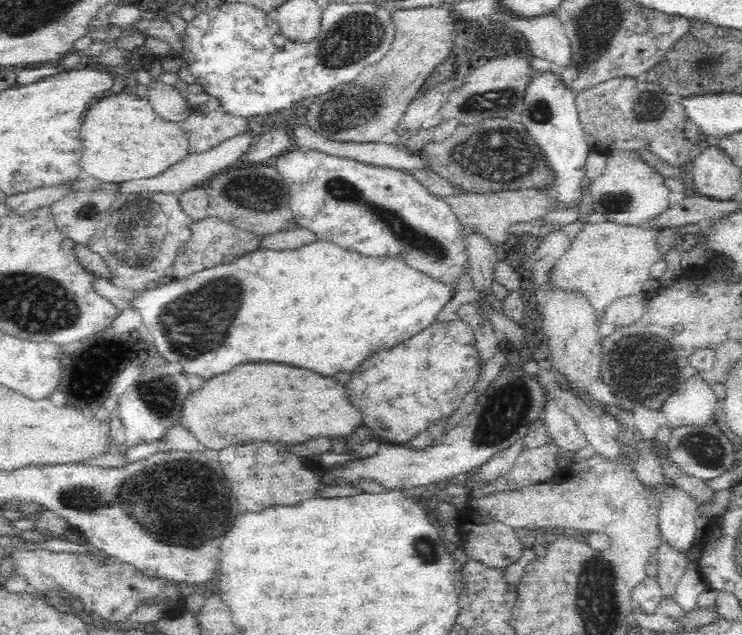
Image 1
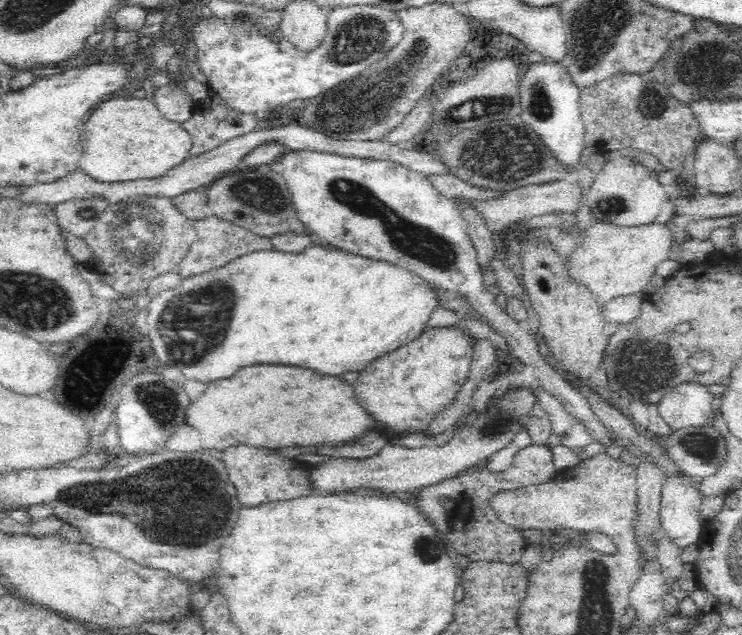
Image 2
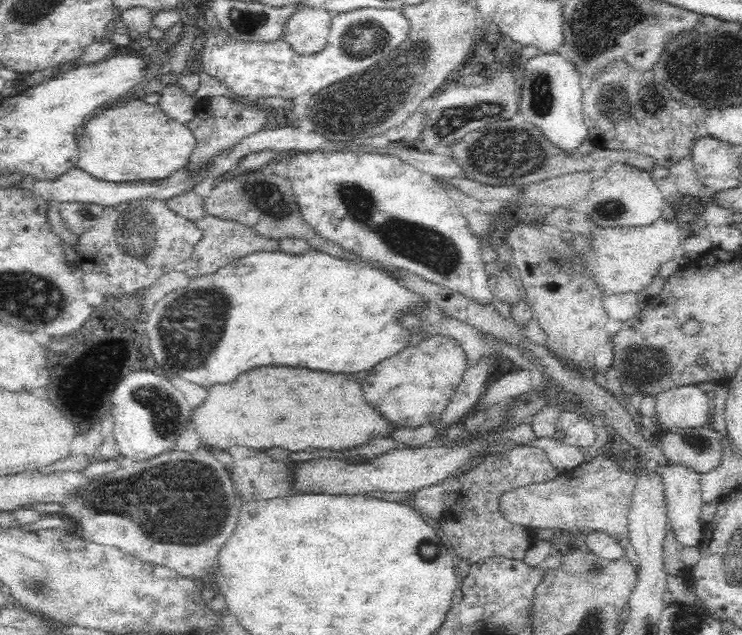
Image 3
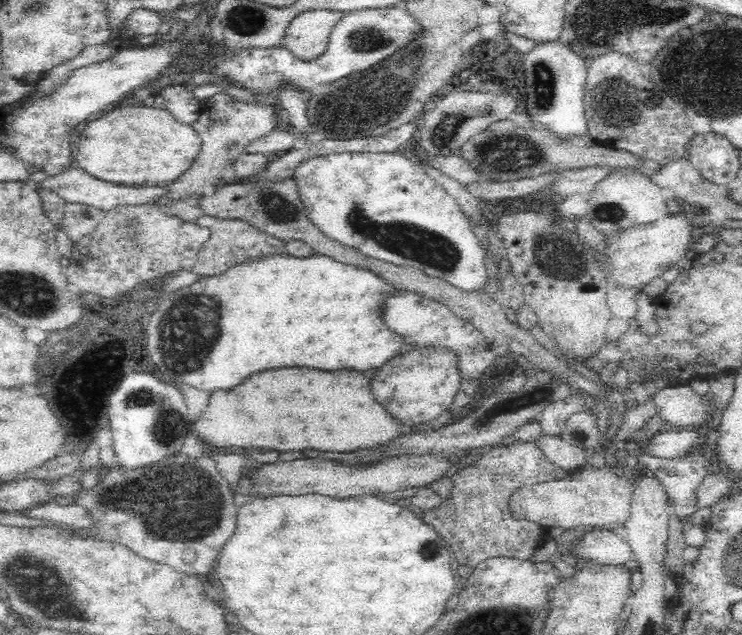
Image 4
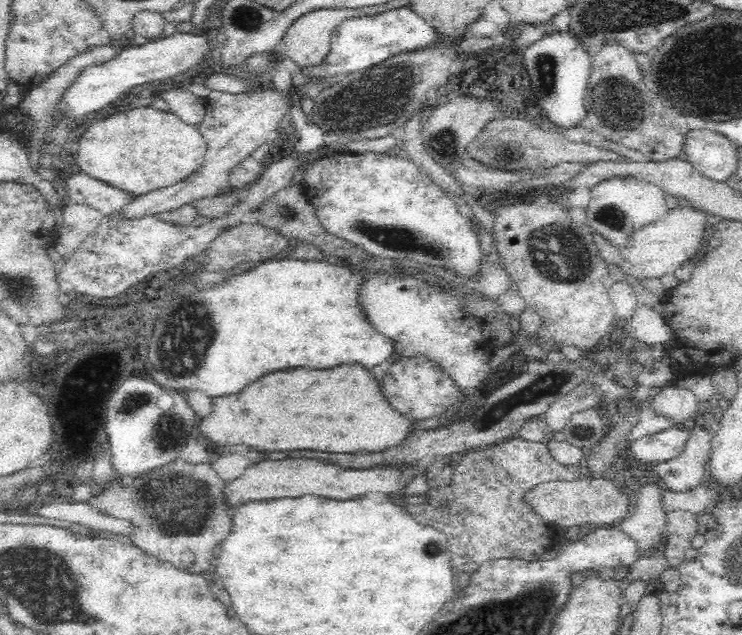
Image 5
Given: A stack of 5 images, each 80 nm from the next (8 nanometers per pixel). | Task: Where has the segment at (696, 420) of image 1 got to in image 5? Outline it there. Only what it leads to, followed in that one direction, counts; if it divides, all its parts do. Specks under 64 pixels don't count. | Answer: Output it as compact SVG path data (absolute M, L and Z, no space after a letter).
M675 384L662 388L653 397L652 411L660 416L665 416L670 422L684 428L684 422L706 413L705 406L694 395L692 390L678 387Z

